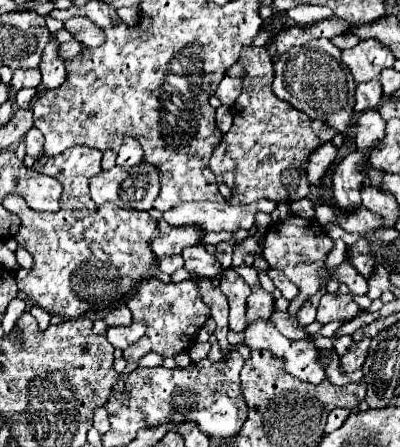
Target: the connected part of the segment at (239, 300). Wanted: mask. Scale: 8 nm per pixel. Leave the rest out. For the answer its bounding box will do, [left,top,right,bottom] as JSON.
[219,268,249,332]

